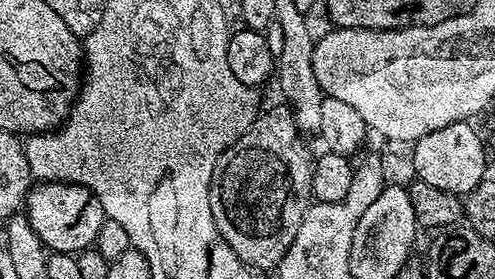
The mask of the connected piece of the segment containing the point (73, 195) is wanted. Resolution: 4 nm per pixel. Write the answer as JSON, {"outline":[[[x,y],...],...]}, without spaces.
{"outline":[[[38,182],[33,185],[26,196],[24,215],[40,234],[40,242],[46,244],[51,253],[69,252],[77,254],[85,252],[103,235],[108,223],[104,206],[100,206],[100,198],[79,184],[47,184]]]}

